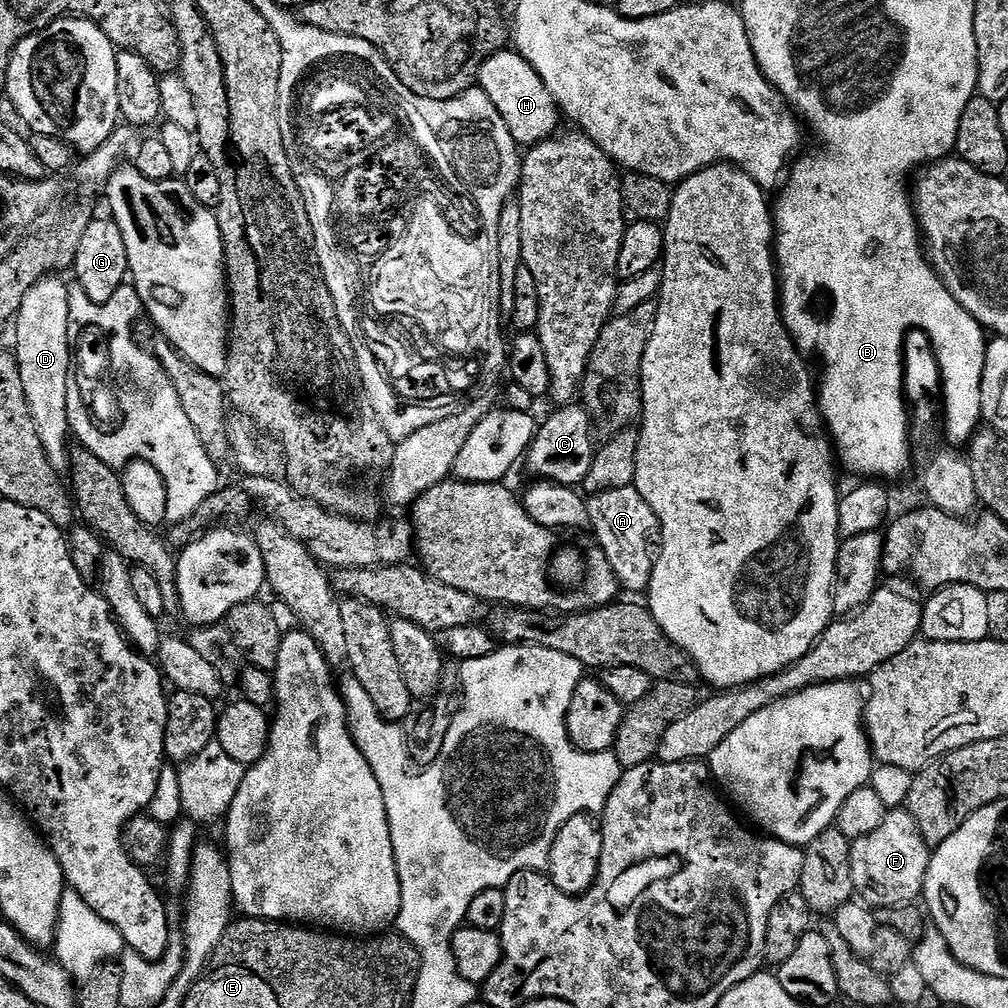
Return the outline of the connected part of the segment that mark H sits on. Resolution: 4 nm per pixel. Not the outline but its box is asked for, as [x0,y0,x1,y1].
[478,50,562,145]

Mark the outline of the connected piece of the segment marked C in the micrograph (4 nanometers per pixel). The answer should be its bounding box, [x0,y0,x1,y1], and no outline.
[526,402,594,486]

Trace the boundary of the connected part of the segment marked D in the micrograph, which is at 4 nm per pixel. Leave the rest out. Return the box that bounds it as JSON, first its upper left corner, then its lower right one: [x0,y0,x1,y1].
[14,274,74,474]

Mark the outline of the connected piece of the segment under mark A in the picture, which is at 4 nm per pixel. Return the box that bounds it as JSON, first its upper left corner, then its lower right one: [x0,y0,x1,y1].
[588,486,660,593]

